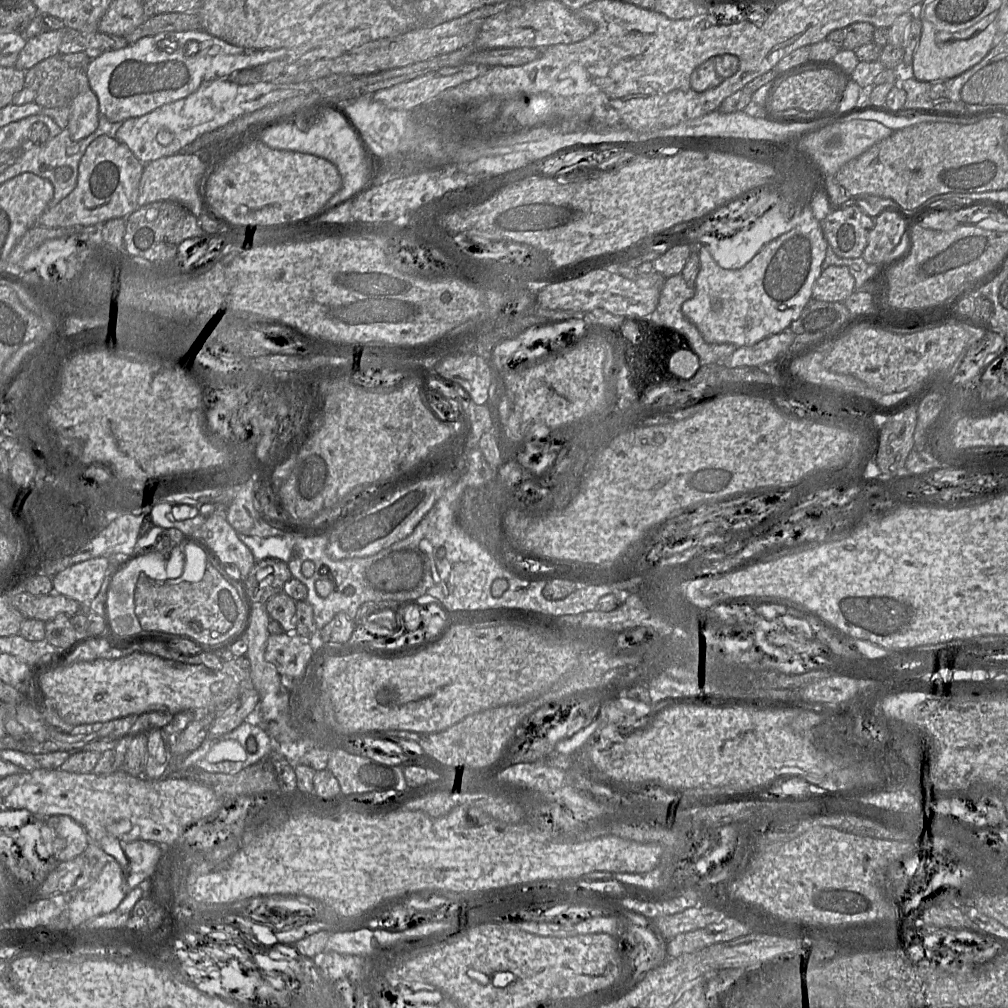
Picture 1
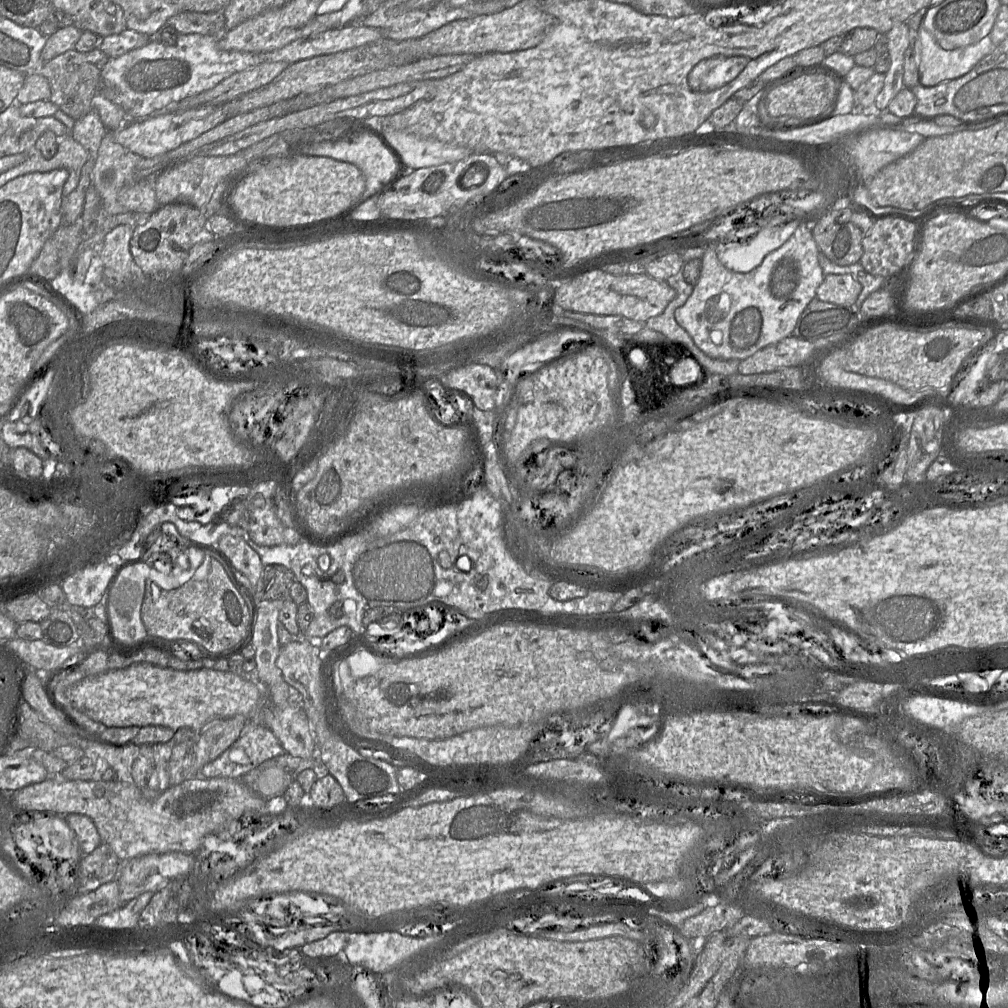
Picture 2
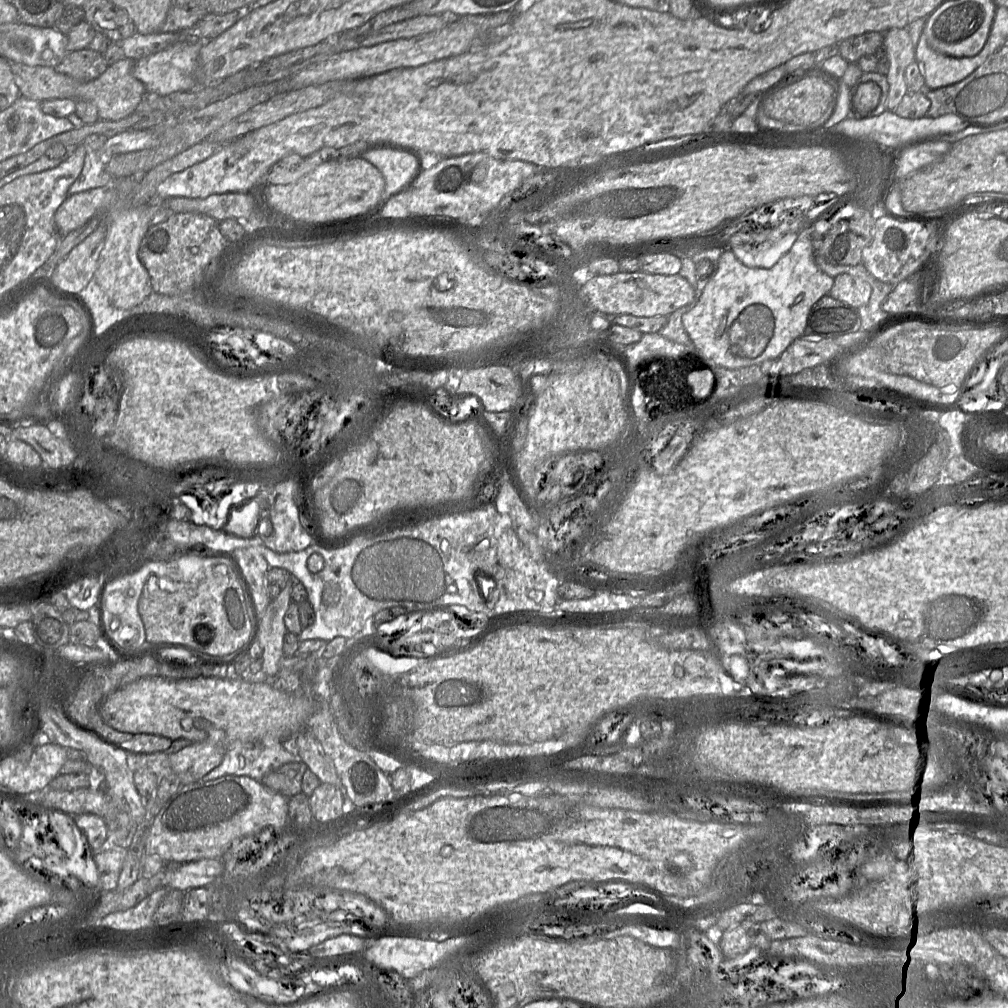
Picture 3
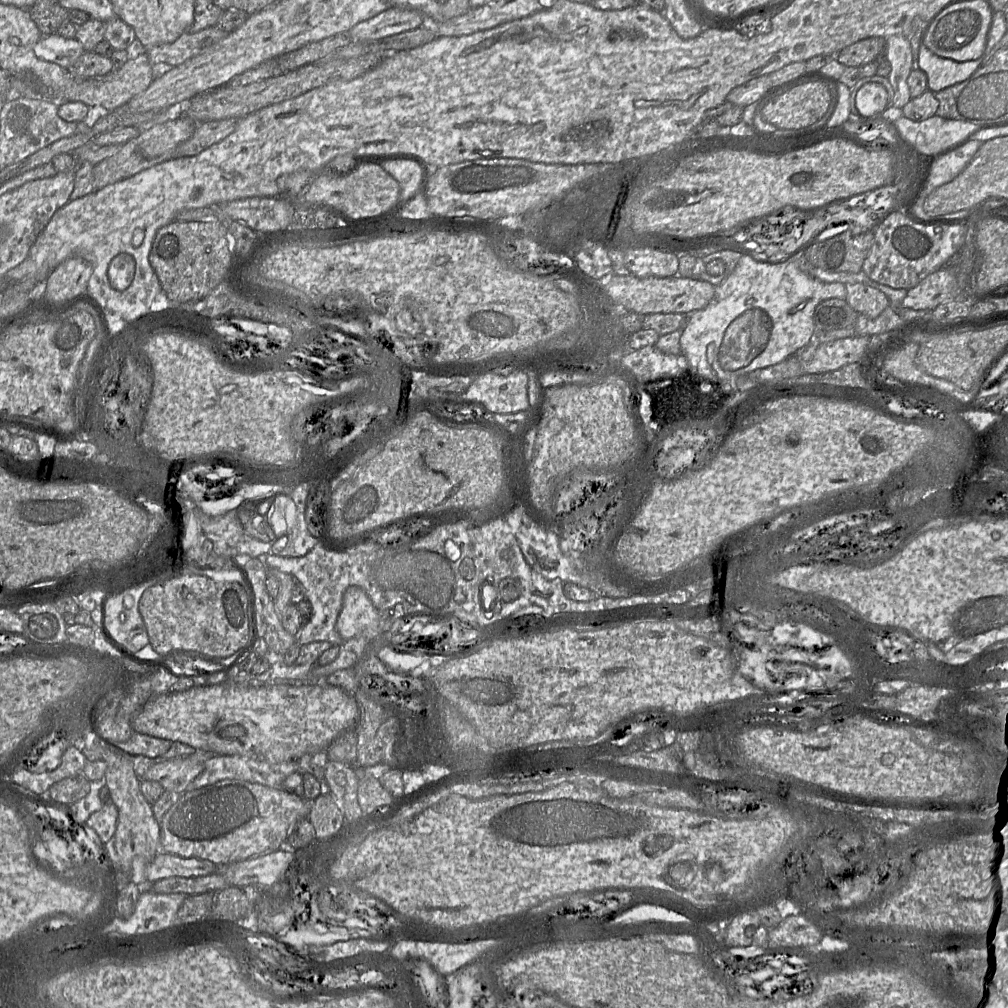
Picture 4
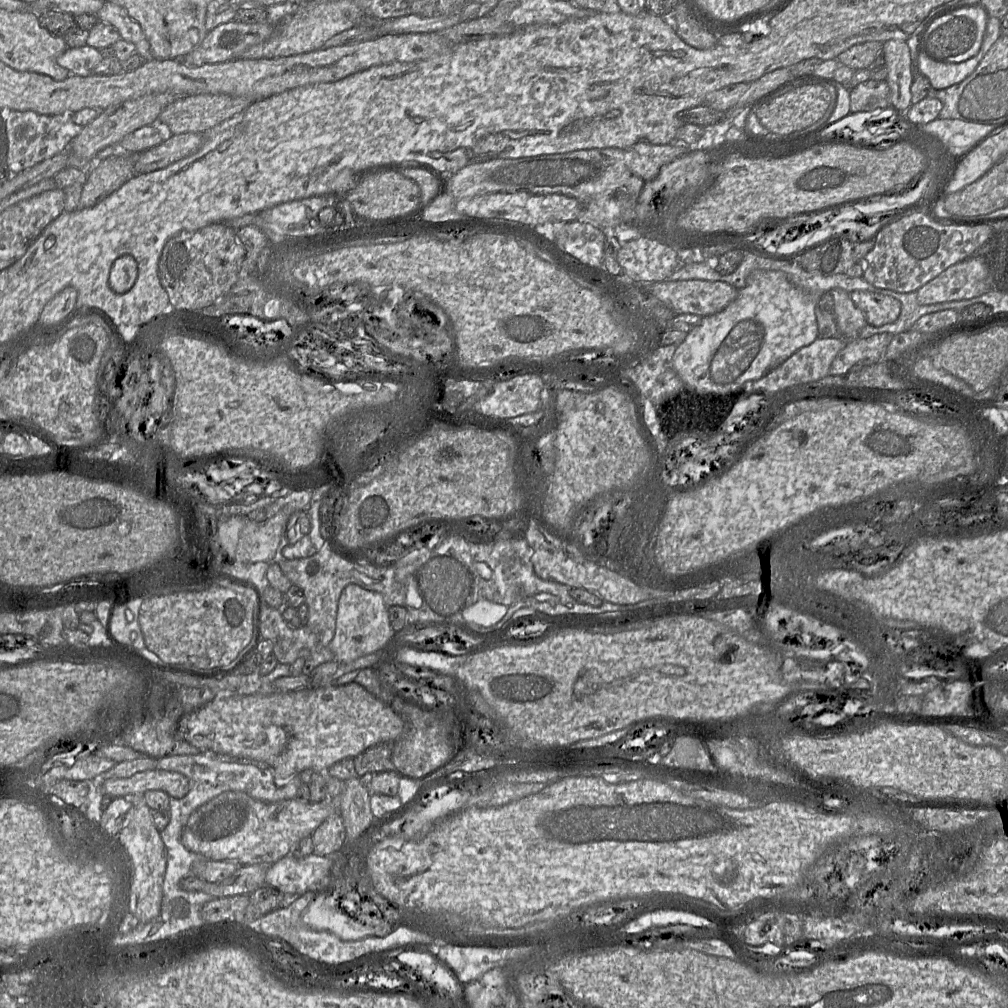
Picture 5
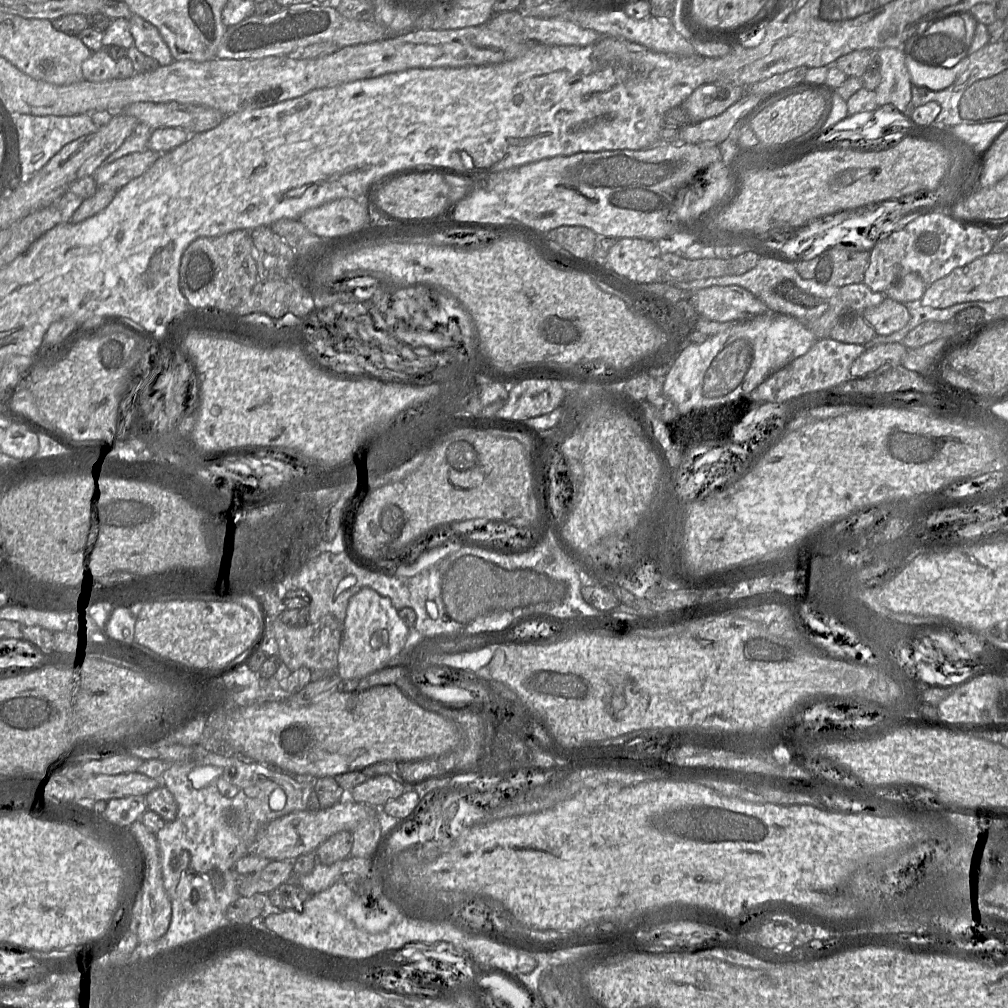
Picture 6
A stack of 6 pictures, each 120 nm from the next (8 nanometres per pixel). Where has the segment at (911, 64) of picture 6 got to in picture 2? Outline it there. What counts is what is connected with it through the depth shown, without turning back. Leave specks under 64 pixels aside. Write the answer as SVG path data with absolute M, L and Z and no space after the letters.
M924 21L918 32L921 40L919 78L920 84L925 87L965 75L994 49L989 35L976 44L945 50L926 29Z

